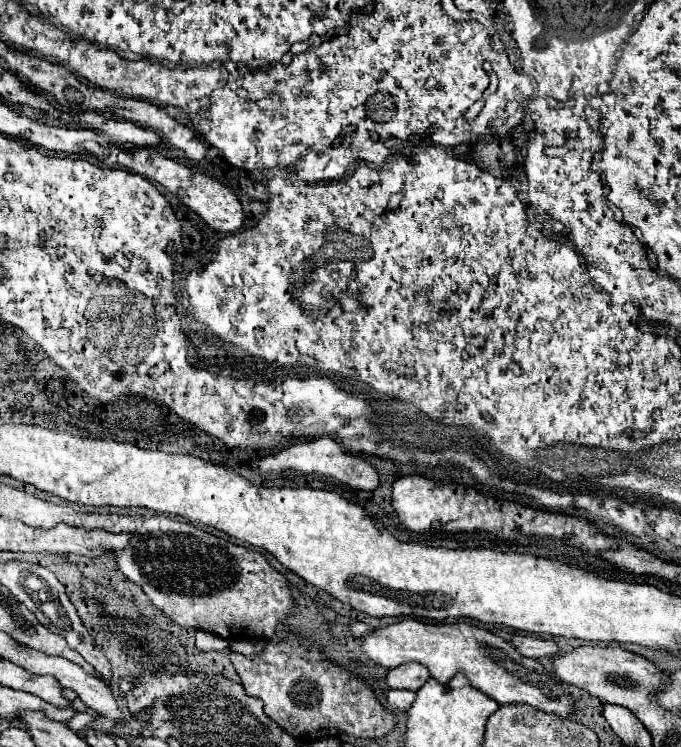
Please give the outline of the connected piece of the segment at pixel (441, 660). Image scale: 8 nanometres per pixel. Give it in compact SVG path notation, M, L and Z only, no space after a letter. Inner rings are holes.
M405 618L403 622L395 622L387 628L373 628L369 634L361 636L361 652L373 664L387 670L409 662L419 662L427 666L431 678L441 684L449 682L457 672L463 672L473 688L479 688L499 704L521 702L561 718L567 718L573 712L571 696L553 672L547 672L543 664L533 658L519 656L513 644L473 624L425 624L417 618Z

